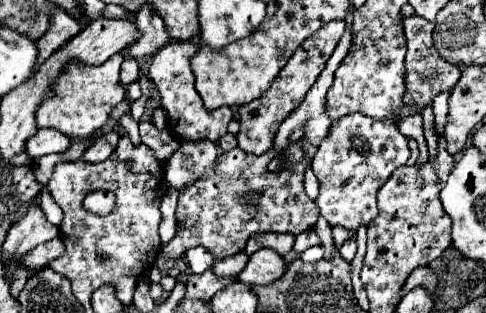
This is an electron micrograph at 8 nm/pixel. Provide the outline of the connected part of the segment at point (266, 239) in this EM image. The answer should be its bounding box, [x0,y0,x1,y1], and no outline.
[245,233,295,255]

